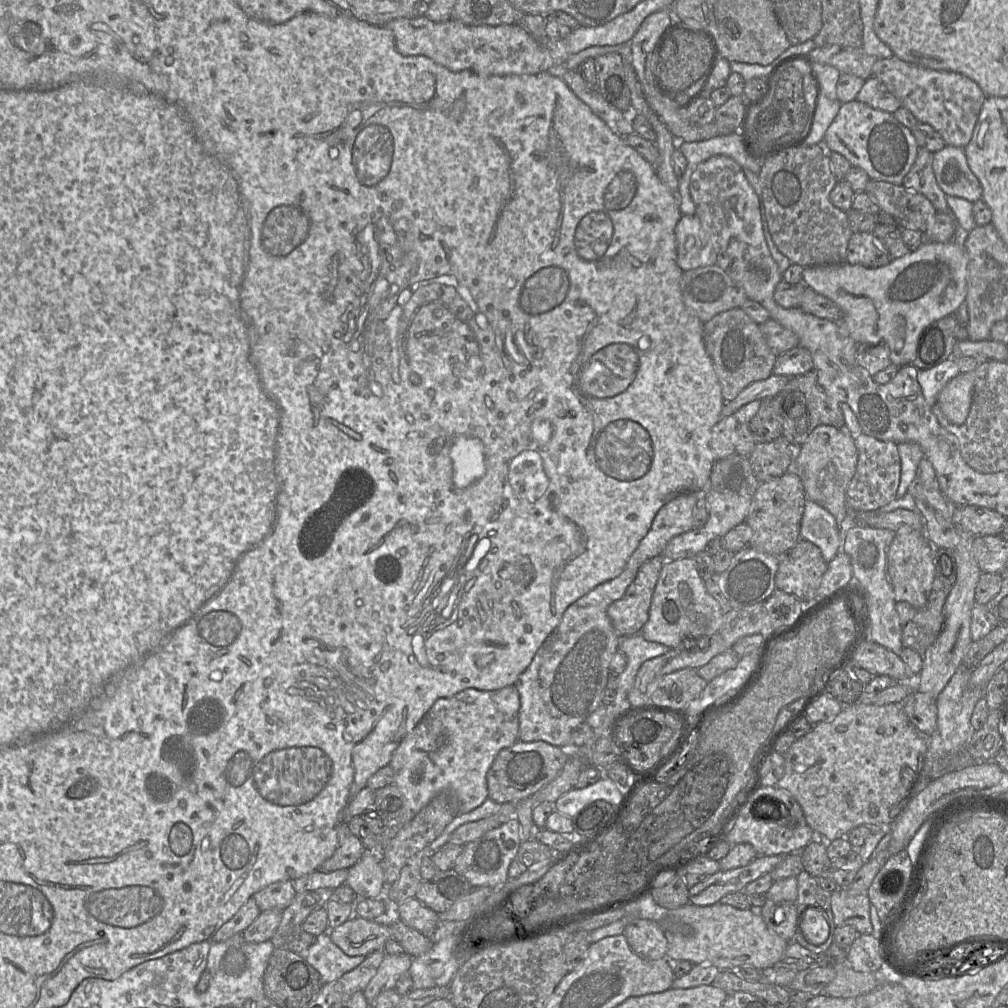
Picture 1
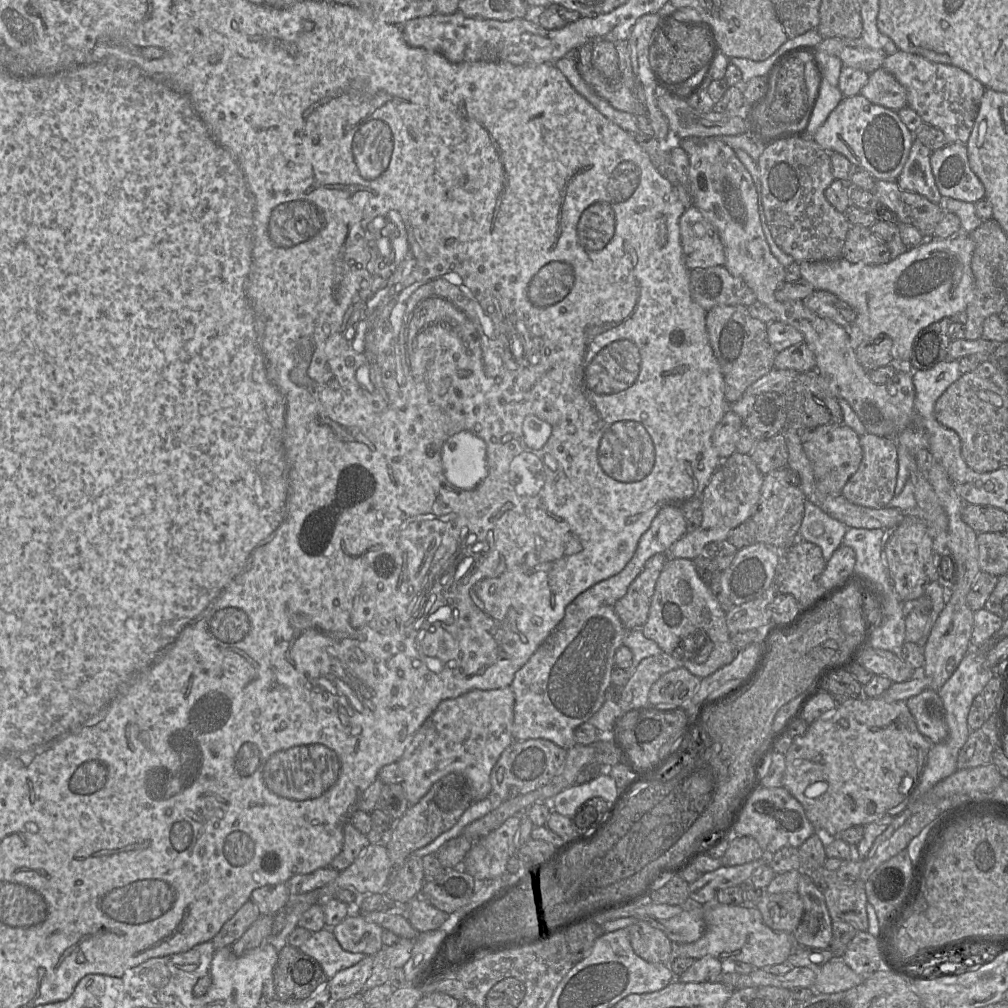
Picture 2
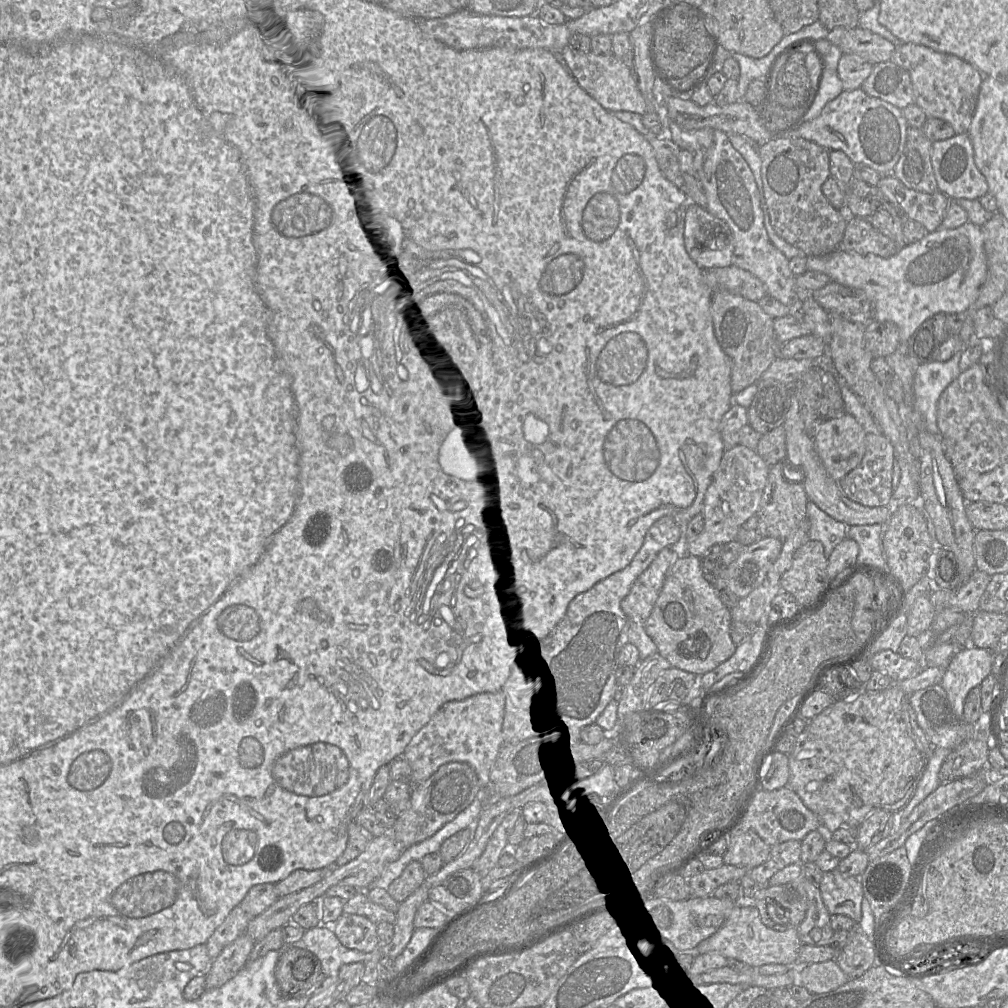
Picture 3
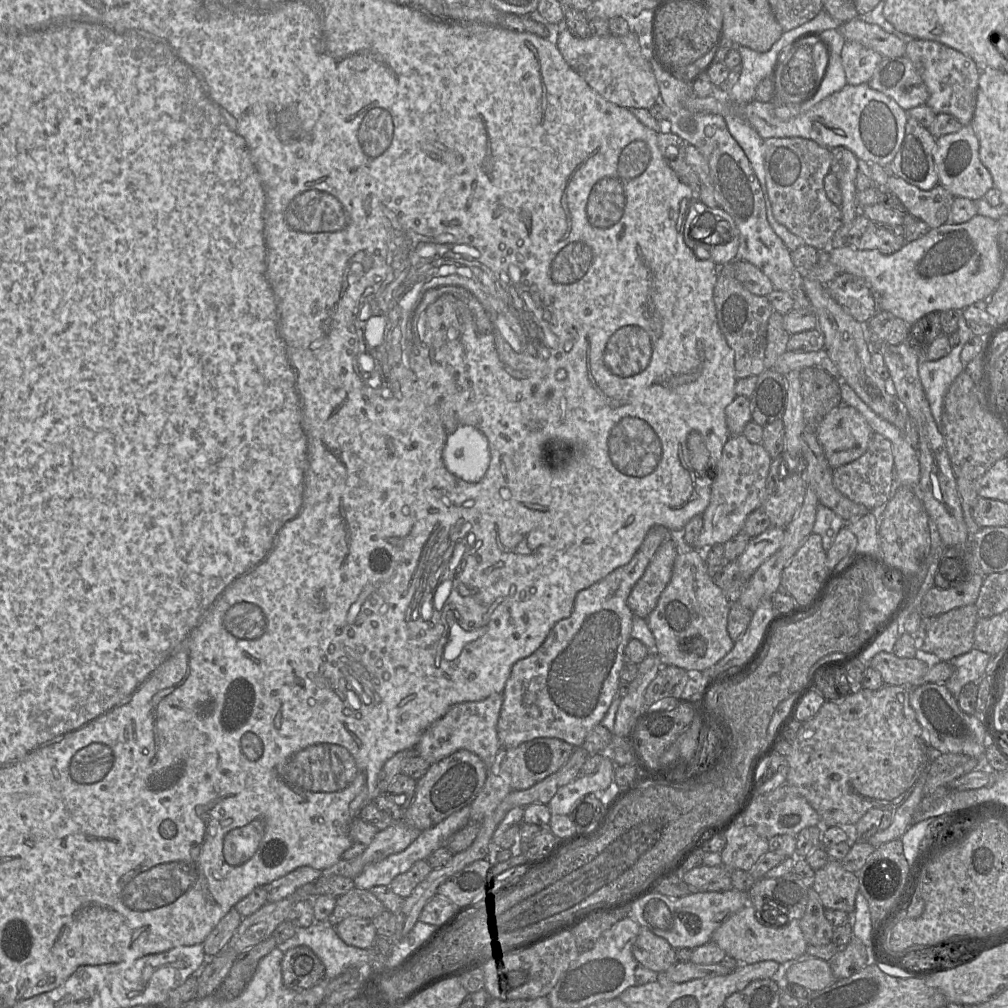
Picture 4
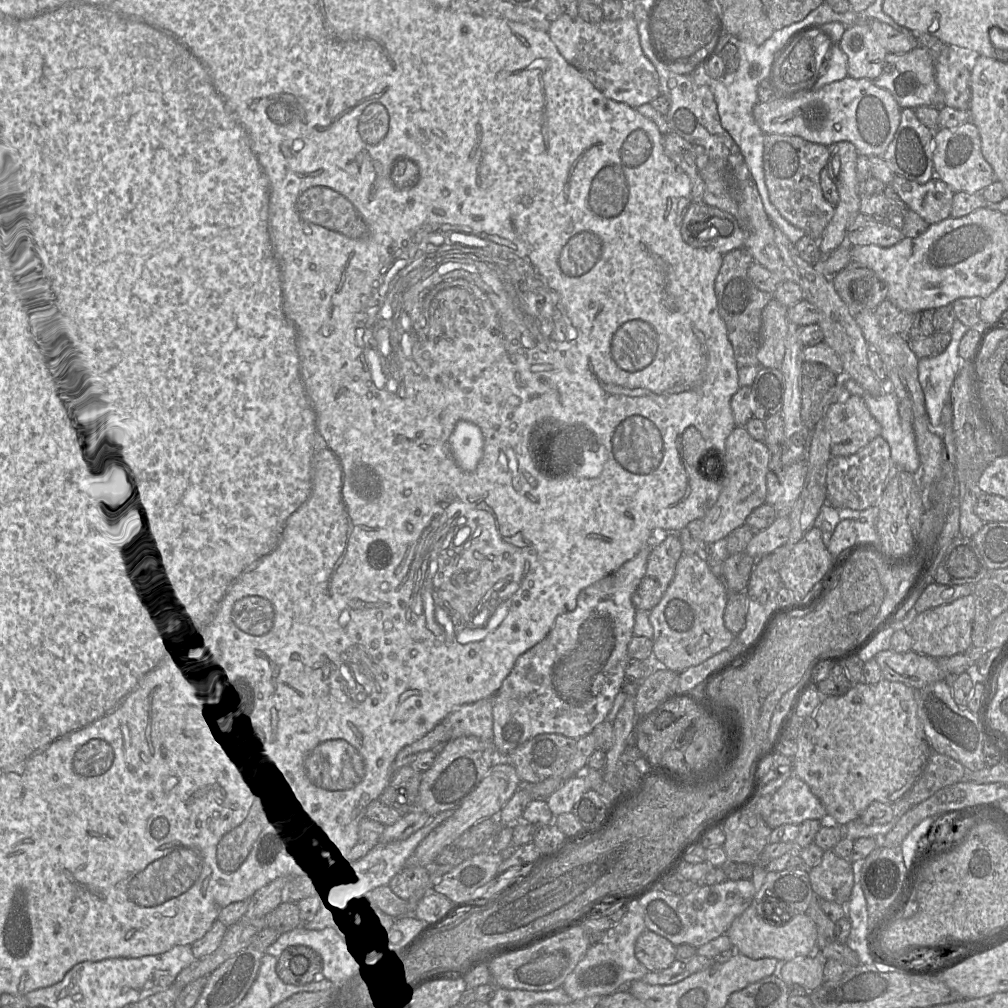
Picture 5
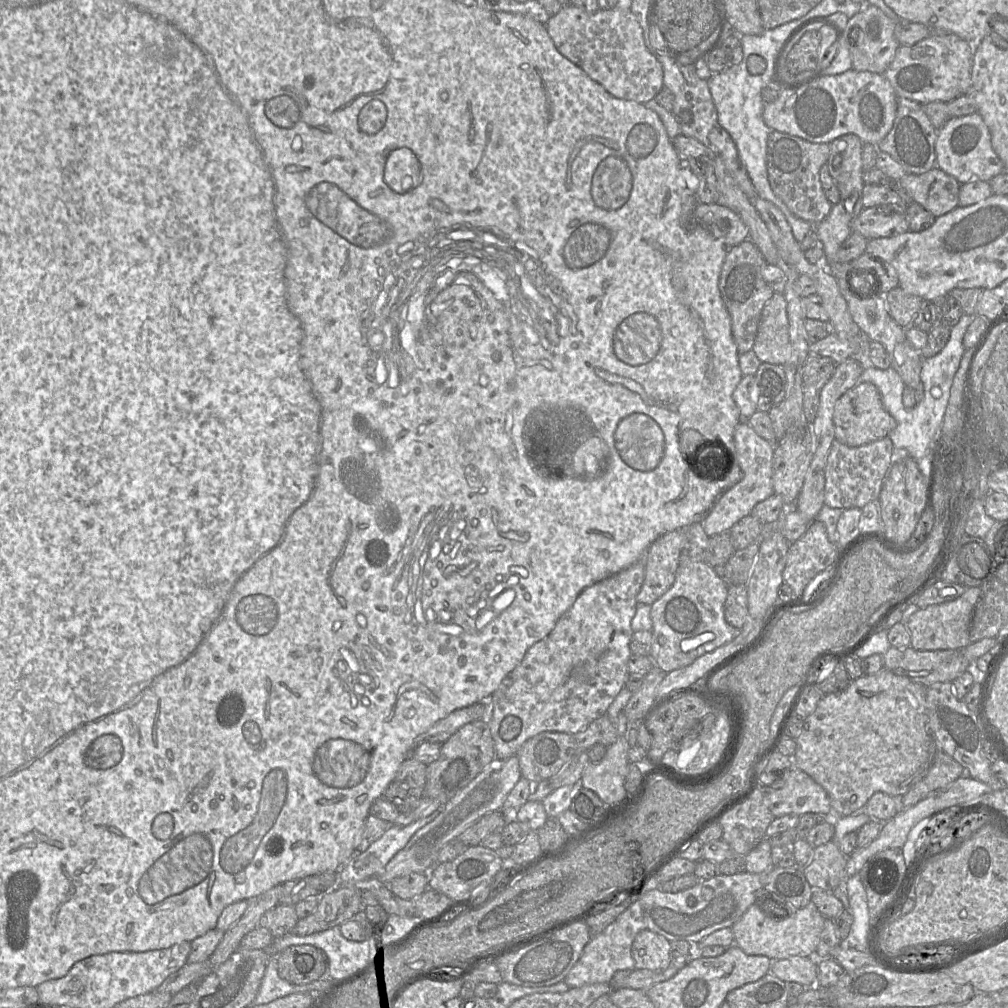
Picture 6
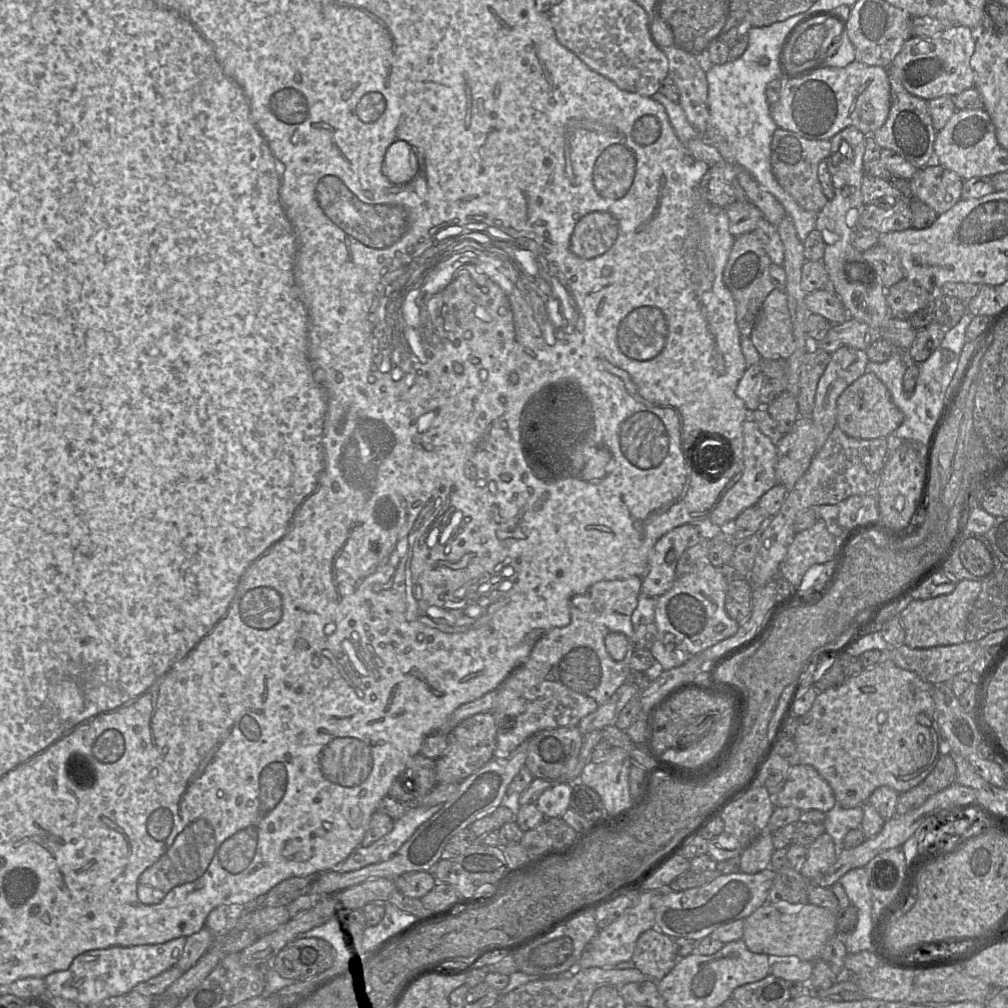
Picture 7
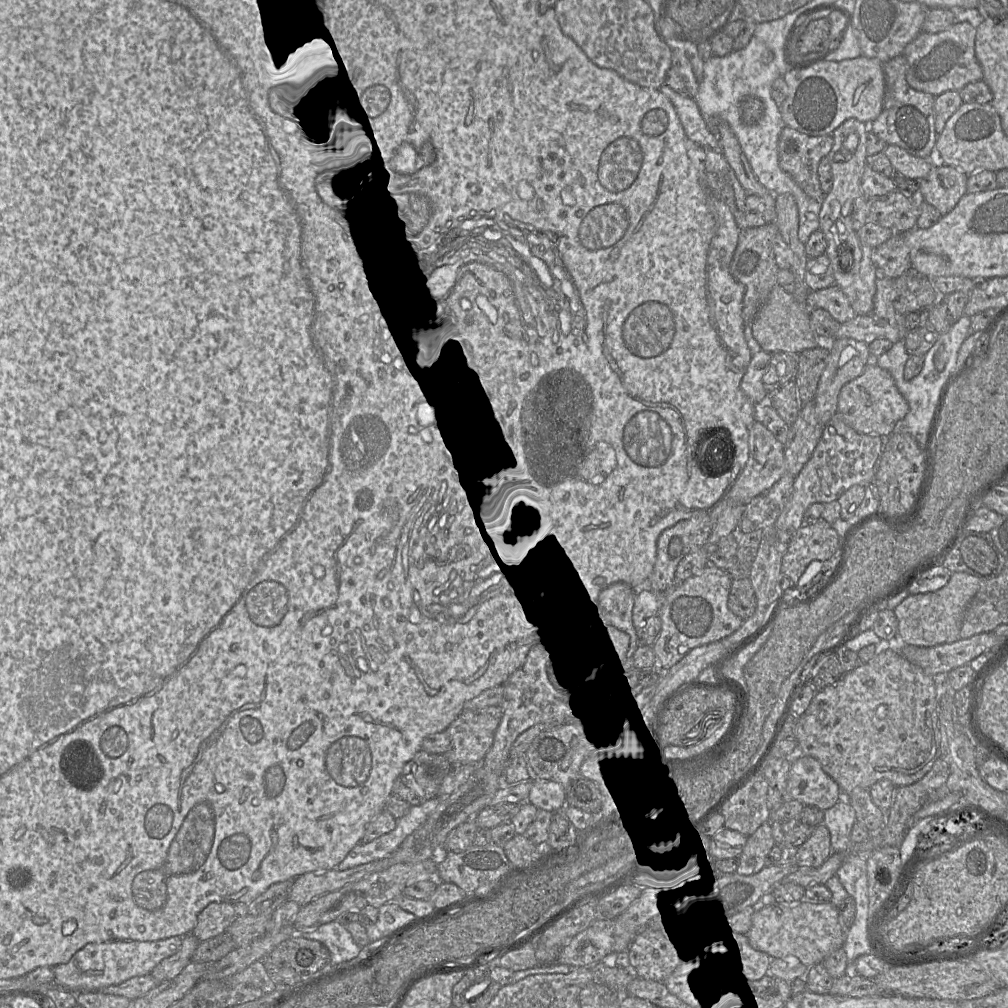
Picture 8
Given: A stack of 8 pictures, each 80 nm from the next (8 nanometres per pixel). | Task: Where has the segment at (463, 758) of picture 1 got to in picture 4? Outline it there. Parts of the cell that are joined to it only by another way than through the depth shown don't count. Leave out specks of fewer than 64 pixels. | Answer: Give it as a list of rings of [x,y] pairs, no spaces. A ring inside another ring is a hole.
[[[494,693],[480,701],[457,703],[423,733],[415,745],[416,754],[433,764],[460,749],[478,755],[489,771],[499,771],[501,745],[498,739],[497,722],[503,702],[502,693]]]

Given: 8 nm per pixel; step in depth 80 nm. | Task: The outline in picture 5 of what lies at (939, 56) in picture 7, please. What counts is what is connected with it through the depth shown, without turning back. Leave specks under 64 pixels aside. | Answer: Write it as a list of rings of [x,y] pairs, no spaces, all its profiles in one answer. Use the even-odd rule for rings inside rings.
[[[915,47],[906,53],[888,53],[882,73],[873,82],[876,86],[888,90],[901,109],[915,109],[922,105],[936,106],[939,101],[932,55],[922,47]]]

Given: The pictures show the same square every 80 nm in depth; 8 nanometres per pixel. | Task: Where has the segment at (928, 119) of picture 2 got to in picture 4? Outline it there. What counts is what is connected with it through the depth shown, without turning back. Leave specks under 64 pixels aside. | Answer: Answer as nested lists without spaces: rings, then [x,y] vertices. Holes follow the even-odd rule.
[[[913,39],[906,44],[905,54],[918,70],[929,92],[926,102],[934,113],[954,116],[962,126],[971,125],[977,98],[980,68],[963,53],[933,40]]]

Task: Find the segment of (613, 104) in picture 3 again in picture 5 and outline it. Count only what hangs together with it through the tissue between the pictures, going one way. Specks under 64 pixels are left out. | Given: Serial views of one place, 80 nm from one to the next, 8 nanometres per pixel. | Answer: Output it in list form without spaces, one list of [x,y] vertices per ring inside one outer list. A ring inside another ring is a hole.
[[[562,13],[558,19],[550,23],[548,33],[565,60],[580,71],[605,97],[636,109],[643,104],[651,103],[660,95],[658,73],[642,50],[637,22],[632,14],[624,13],[616,20],[603,19],[591,23],[580,16],[572,18]]]

